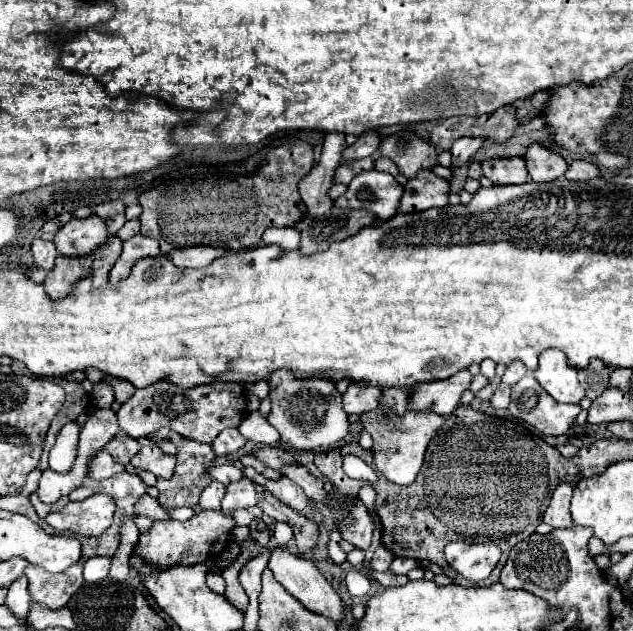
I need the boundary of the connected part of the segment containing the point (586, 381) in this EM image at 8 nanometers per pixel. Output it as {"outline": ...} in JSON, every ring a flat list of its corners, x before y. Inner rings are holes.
{"outline":[[591,361,585,371,579,371,581,387,589,399,597,399,609,387,609,373,611,369,607,369,607,365,601,365,601,361]]}

